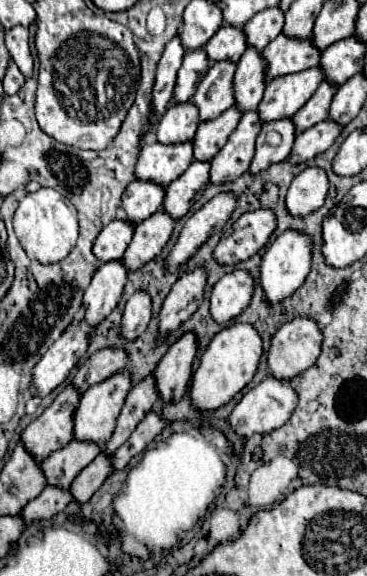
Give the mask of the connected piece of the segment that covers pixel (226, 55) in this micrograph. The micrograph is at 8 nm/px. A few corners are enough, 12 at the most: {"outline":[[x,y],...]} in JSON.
{"outline":[[223,25],[203,47],[209,61],[237,63],[247,49],[241,29]]}

